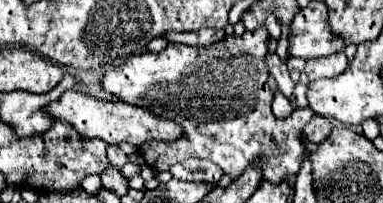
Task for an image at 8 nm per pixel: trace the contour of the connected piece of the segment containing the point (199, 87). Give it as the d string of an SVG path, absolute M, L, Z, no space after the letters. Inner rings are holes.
M264 27L256 31L246 31L242 37L226 37L220 43L208 47L190 47L182 43L170 43L160 53L142 53L134 55L120 67L110 67L104 73L104 91L120 97L126 103L140 105L150 109L156 115L170 117L178 121L184 129L182 139L174 143L146 143L140 147L146 163L154 171L168 171L174 163L180 163L190 157L198 159L212 159L216 165L222 167L232 179L236 179L256 157L264 157L264 179L278 183L296 175L300 163L304 159L304 145L300 135L306 123L314 113L309 107L293 110L290 116L282 119L274 117L272 113L272 91L268 87L268 71L266 71L266 55L268 55L268 41L270 35Z

